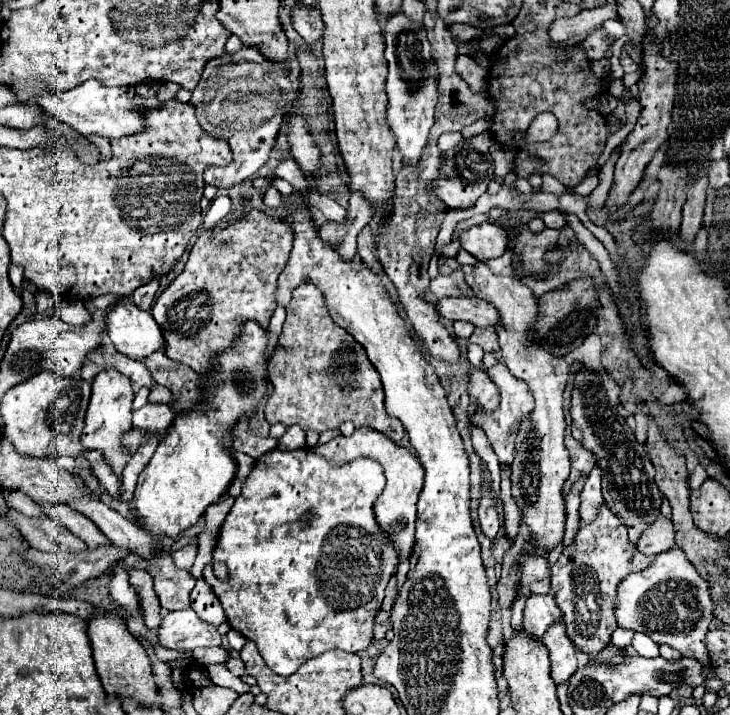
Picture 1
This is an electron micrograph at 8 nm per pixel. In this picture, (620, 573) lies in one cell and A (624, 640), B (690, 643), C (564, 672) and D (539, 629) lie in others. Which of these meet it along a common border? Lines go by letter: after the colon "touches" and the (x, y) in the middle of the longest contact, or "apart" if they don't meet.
A: touches (612, 633)
B: touches (619, 586)
C: touches (568, 637)
D: touches (558, 606)

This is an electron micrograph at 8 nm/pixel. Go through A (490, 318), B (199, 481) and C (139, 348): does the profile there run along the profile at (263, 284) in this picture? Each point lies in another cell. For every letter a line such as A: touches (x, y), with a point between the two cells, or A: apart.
A: apart
B: touches (232, 341)
C: touches (159, 327)

